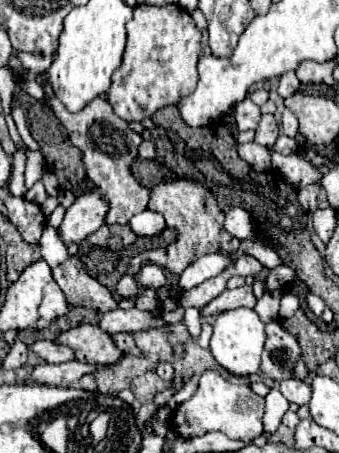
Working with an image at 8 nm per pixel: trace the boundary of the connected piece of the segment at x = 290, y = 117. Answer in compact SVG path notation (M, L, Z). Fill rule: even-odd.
M288 108L282 114L282 134L290 136L290 138L294 138L298 134L298 120L296 120L296 116Z

